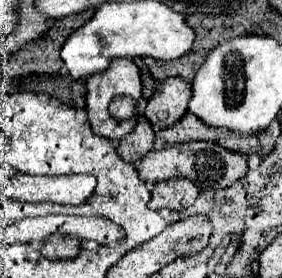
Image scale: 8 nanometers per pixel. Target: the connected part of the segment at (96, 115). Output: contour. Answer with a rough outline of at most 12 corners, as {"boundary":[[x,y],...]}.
{"boundary":[[116,60],[86,80],[92,132],[118,142],[136,124],[114,120],[116,96],[140,100],[142,84],[132,60]]}

